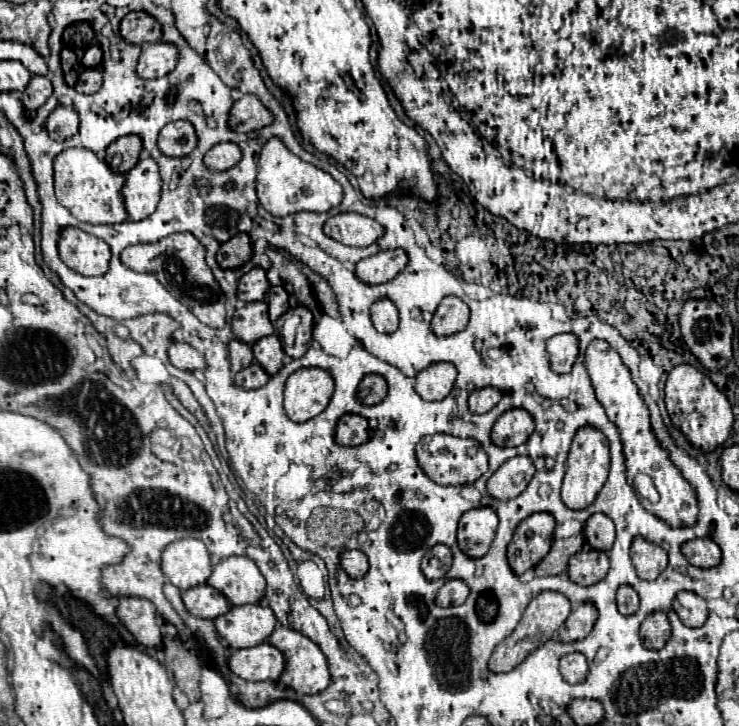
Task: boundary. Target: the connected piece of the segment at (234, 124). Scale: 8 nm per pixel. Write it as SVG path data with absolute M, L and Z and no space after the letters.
M244 94L230 108L228 126L234 132L254 132L268 126L272 120L270 110L254 94Z

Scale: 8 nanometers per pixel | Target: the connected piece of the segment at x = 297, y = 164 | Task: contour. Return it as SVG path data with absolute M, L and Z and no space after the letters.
M270 138L262 152L258 162L258 178L256 178L256 192L260 204L272 214L272 216L288 216L296 214L300 210L308 212L328 212L330 208L338 206L342 202L342 186L324 170L316 168L314 164L308 164L300 160L296 154L292 154L280 138Z

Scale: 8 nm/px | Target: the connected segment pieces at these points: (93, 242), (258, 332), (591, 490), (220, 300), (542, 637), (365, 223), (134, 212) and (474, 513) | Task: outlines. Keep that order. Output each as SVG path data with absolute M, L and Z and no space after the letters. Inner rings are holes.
M66 226L58 238L60 260L82 276L102 276L108 272L110 248L100 238L86 234L80 228Z
M266 302L240 304L232 318L232 332L234 338L246 344L252 344L264 336L274 334L274 326L268 318L268 304Z
M590 426L580 428L572 440L572 448L566 462L566 476L562 482L562 502L572 510L582 510L590 506L608 478L608 468L610 468L610 452L606 436Z
M190 232L172 234L172 236L166 236L166 238L162 238L158 242L152 242L152 244L128 246L126 250L122 250L120 260L122 260L124 266L128 266L134 272L154 274L158 278L158 282L176 300L182 300L182 304L186 302L188 308L192 310L192 314L196 318L200 318L200 322L204 322L206 326L212 326L212 328L218 328L218 326L222 328L224 326L224 322L226 322L224 294L222 294L218 282L214 280L210 268L204 262L204 246ZM178 282L182 282L182 284L178 284Z
M540 592L528 604L528 608L524 610L524 616L518 622L516 630L496 646L496 650L490 658L490 670L492 672L510 672L512 668L516 668L520 662L524 662L524 658L532 650L544 646L550 638L554 638L556 630L566 622L568 614L570 614L570 600L564 594L560 594L560 592Z
M336 214L326 220L324 234L346 246L362 248L376 242L384 230L376 220L362 214Z
M148 156L142 158L128 174L126 186L122 186L122 198L128 212L128 218L138 222L148 218L160 200L160 172L158 164Z
M474 508L462 514L458 524L458 546L468 558L482 558L496 534L498 516L492 508Z

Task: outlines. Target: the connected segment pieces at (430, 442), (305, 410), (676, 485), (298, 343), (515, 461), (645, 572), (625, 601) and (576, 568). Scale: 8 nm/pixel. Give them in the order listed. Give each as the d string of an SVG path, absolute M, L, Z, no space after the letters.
M432 434L424 436L416 444L416 460L424 474L442 486L460 486L460 484L472 484L488 470L488 456L482 450L482 446L470 438L456 438L448 434Z
M302 368L288 376L284 388L284 410L294 422L318 416L334 392L332 376L322 368Z
M594 340L590 342L590 346L586 348L584 354L584 366L588 370L588 376L592 380L594 392L598 402L604 406L606 416L610 422L616 424L618 432L620 432L620 440L624 446L624 462L626 462L626 476L628 482L632 482L632 478L642 472L648 474L654 480L654 486L660 494L660 500L656 504L640 500L642 506L654 514L656 518L660 518L662 522L666 522L670 528L684 528L684 526L694 526L696 524L696 516L698 516L698 504L696 504L696 494L692 490L692 486L682 478L680 470L670 462L668 452L660 448L652 428L650 428L650 414L648 414L648 406L644 404L642 396L638 394L636 384L630 378L628 368L622 364L620 356L610 348L608 342L604 340Z
M298 306L298 308L294 308L292 312L300 316L300 324L298 324L298 330L296 330L294 346L288 350L288 354L290 354L292 358L300 358L300 356L306 352L306 348L308 348L308 344L310 344L310 340L312 340L312 314L310 314L310 310L304 308L304 306Z
M514 456L504 462L488 480L486 492L496 500L510 500L522 494L534 476L534 464L528 456Z
M642 538L634 540L630 554L632 554L632 564L636 568L636 574L642 580L658 578L658 574L668 566L666 550L662 550L658 544L652 544Z
M620 586L616 592L616 604L620 614L630 616L638 610L638 594L634 592L632 586Z
M588 550L578 552L568 562L568 576L572 582L578 582L580 586L592 586L594 582L600 582L610 568L606 552Z

